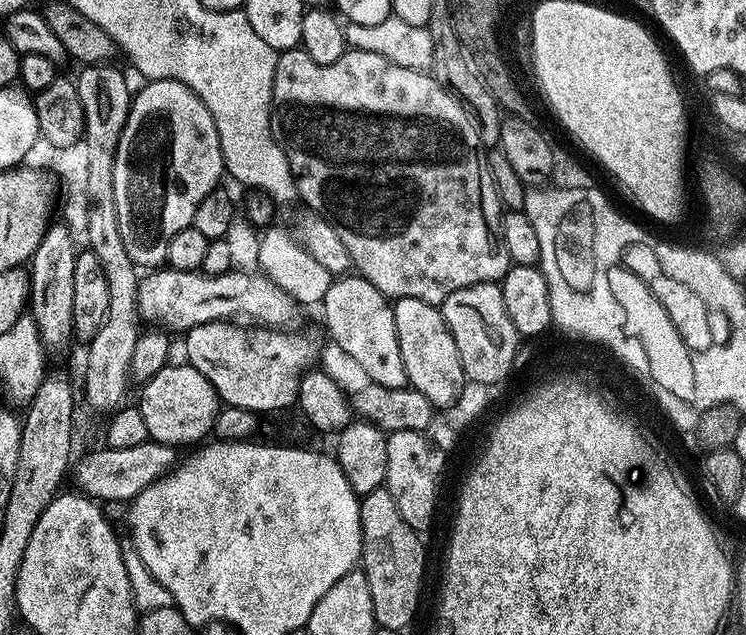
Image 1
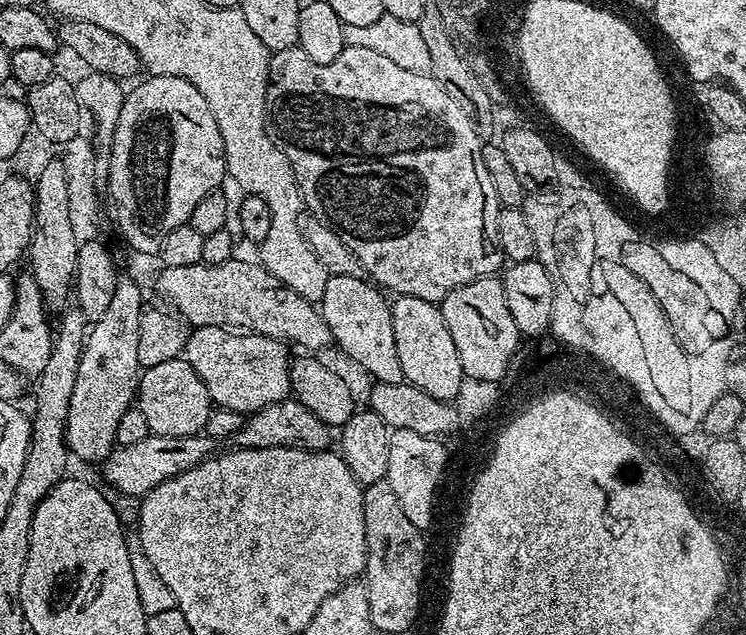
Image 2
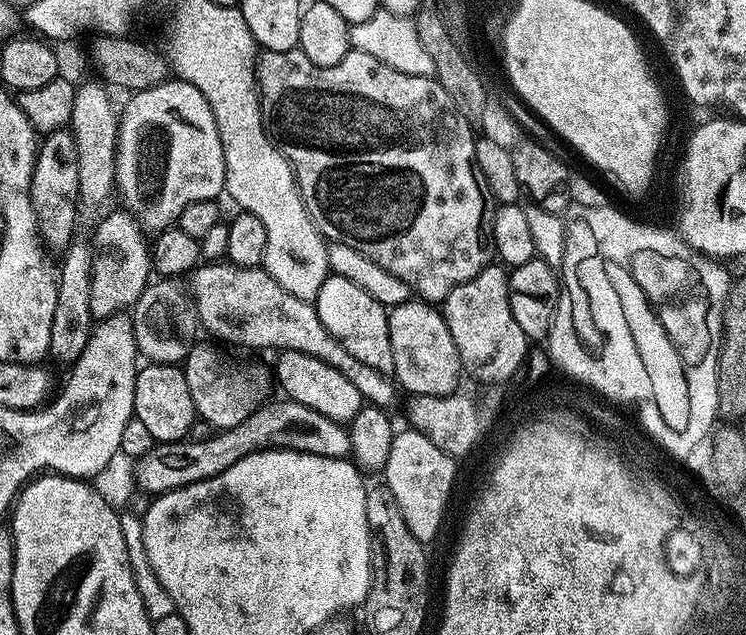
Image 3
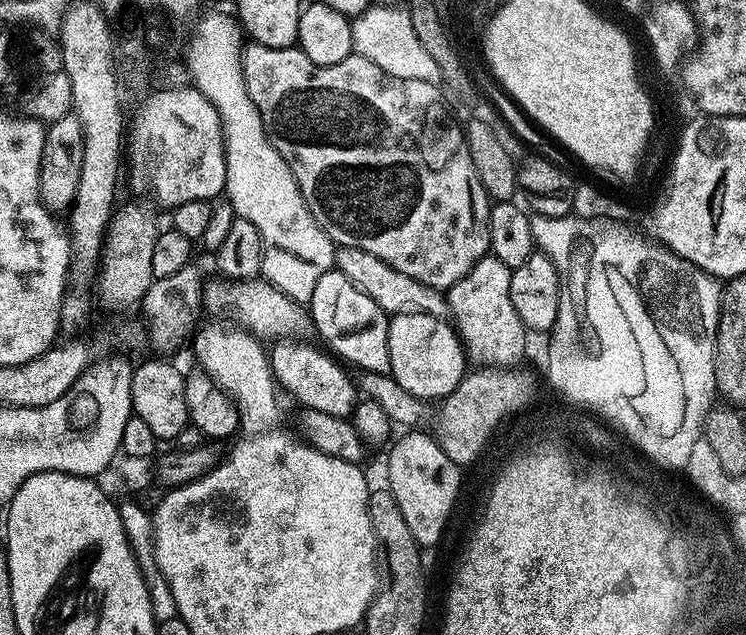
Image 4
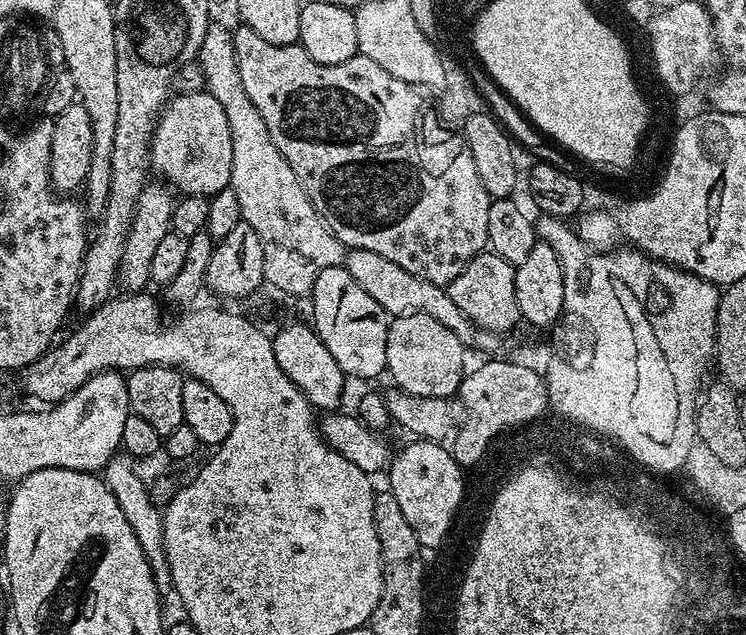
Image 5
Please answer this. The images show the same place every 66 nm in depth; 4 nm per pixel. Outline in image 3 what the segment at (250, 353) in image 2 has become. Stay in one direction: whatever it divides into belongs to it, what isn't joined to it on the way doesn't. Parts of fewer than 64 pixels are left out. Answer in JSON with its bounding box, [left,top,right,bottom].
[182,342,269,430]

